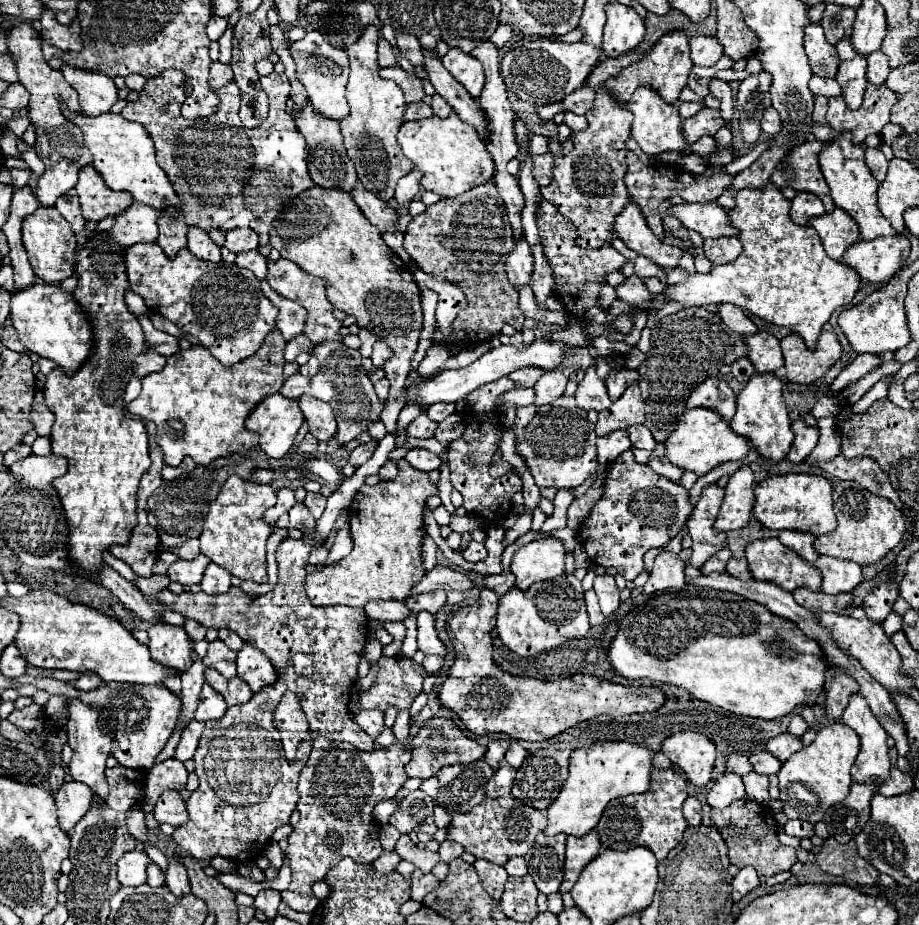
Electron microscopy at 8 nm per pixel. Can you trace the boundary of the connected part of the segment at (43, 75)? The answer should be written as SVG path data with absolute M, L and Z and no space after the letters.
M17 22L11 28L5 30L7 36L7 46L9 46L9 54L17 66L17 76L19 82L27 88L27 92L31 94L29 100L29 118L35 126L37 132L37 142L35 142L35 152L39 154L39 158L45 164L45 172L39 176L37 180L37 188L35 188L35 196L39 200L41 206L53 206L57 202L57 198L61 194L65 194L67 190L71 190L77 184L77 172L81 170L81 166L91 164L91 154L83 144L83 134L79 128L73 126L73 122L69 122L61 110L59 110L59 102L65 102L71 110L79 112L79 100L77 100L77 92L73 90L73 86L69 86L63 78L61 72L53 70L41 52L41 38L39 32L27 24L27 22Z

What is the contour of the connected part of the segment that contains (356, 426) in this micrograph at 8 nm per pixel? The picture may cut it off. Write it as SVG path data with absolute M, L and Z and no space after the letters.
M321 342L321 356L329 356L327 366L319 366L317 374L309 380L301 378L299 374L287 378L281 388L281 394L285 398L301 398L303 394L309 394L323 402L329 402L333 406L333 412L339 422L335 440L337 440L337 444L345 446L345 444L353 442L361 432L365 432L371 422L377 422L387 404L377 398L373 382L371 382L369 374L363 370L361 354L357 350L347 348L343 342Z

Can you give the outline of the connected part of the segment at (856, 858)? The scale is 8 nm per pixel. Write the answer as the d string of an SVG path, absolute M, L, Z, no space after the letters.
M827 838L825 844L821 846L821 852L817 854L817 862L821 870L839 876L845 882L861 886L879 884L879 870L857 854L855 840L841 844L835 838Z

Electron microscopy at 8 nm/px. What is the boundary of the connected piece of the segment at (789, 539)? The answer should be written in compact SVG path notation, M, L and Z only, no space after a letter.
M783 530L779 532L779 540L809 562L815 562L815 558L821 556L817 554L817 550L813 550L813 534L805 534L797 530Z

